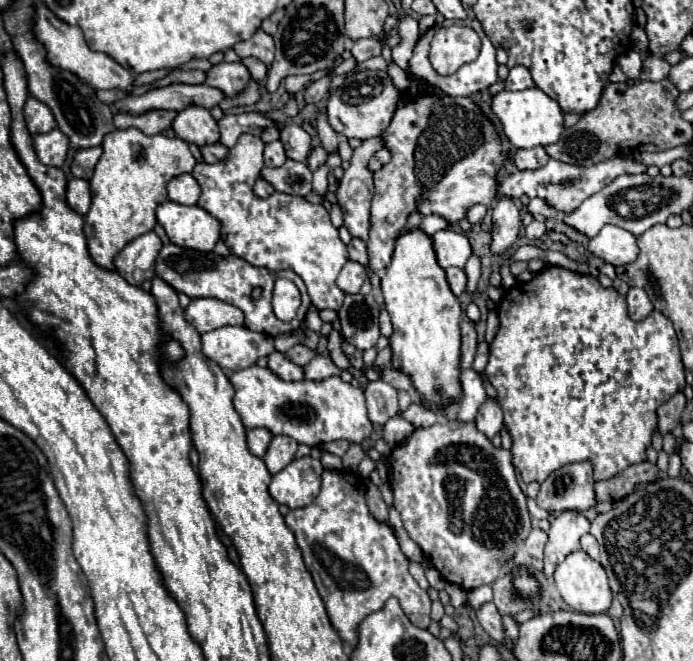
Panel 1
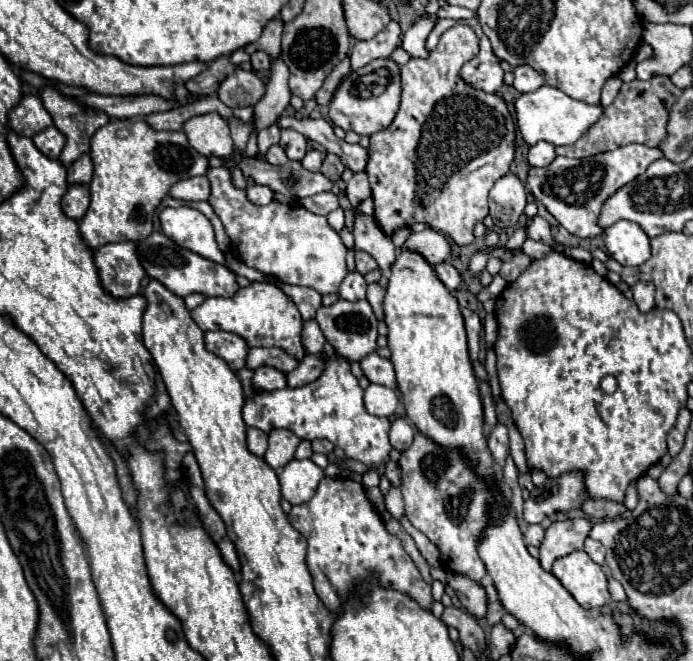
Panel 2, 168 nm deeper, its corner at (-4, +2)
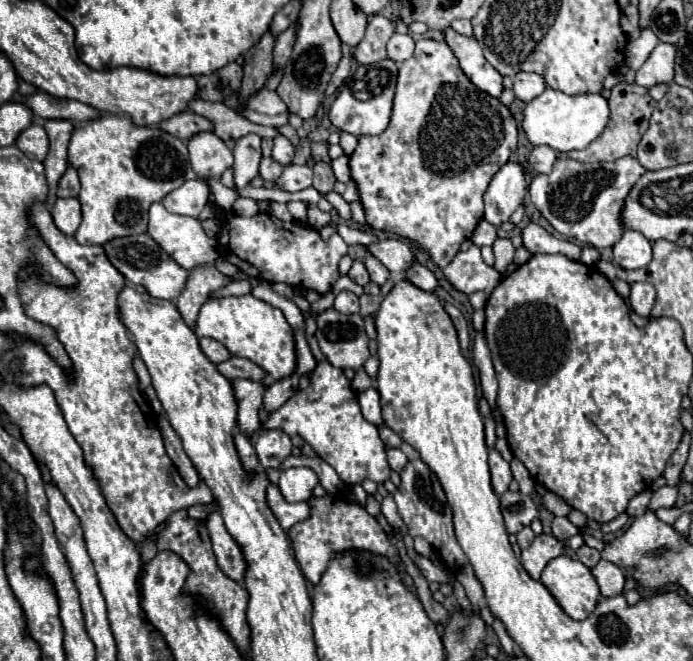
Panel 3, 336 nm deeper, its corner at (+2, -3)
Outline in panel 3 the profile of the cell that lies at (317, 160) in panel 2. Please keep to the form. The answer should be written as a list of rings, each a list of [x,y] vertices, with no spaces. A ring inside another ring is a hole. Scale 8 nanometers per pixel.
[[[287,165],[275,185],[281,191],[295,193],[295,191],[311,187],[311,183],[313,183],[313,169],[311,167],[307,167],[307,165]]]

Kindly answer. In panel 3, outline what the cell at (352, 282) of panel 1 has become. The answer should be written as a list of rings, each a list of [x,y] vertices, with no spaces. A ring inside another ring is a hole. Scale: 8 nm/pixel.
[[[341,291],[335,297],[335,305],[333,305],[339,313],[343,315],[351,315],[351,313],[359,313],[359,297],[351,291]]]

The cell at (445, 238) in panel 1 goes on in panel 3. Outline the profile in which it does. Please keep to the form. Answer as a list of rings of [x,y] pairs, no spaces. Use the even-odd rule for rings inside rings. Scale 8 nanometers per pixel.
[[[381,239],[377,243],[369,243],[365,245],[365,251],[377,257],[391,271],[391,277],[395,281],[403,279],[403,273],[415,261],[411,249],[403,241],[397,241],[397,239]]]

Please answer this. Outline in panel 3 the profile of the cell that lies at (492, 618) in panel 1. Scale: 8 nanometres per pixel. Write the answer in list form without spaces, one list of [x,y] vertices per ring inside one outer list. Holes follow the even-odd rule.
[[[417,555],[413,559],[413,563],[419,567],[419,571],[425,575],[427,581],[437,581],[437,583],[445,583],[445,581],[455,581],[455,577],[447,577],[447,573],[439,567],[435,567],[427,557],[423,555]]]

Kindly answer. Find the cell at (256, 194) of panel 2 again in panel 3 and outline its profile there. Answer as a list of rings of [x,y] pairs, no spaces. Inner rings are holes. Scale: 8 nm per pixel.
[[[237,199],[233,203],[233,213],[235,215],[243,215],[243,217],[253,217],[255,213],[259,213],[259,207],[257,207],[257,201],[255,199]]]

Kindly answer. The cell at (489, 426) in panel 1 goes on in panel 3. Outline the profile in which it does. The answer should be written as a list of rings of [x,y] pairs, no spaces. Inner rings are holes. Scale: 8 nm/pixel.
[[[497,449],[489,451],[489,469],[491,469],[491,487],[497,495],[503,495],[509,489],[509,483],[513,479],[509,463],[499,455]]]

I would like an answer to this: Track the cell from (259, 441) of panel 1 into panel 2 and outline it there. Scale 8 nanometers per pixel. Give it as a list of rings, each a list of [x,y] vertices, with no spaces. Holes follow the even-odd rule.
[[[249,428],[247,430],[247,444],[249,444],[249,450],[255,454],[255,456],[263,456],[265,450],[267,450],[267,434],[261,432],[259,428]]]

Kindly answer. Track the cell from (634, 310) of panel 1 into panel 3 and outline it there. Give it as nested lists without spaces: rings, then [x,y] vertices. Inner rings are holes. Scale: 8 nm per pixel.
[[[633,283],[629,301],[637,315],[649,317],[653,303],[655,303],[655,287],[651,283]]]

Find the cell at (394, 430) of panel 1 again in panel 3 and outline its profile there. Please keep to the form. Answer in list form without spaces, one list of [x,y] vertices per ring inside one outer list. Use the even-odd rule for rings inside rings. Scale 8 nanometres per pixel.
[[[389,449],[387,451],[387,461],[389,461],[391,469],[397,471],[397,473],[401,473],[405,469],[405,465],[407,465],[407,457],[405,457],[405,453],[401,449]]]

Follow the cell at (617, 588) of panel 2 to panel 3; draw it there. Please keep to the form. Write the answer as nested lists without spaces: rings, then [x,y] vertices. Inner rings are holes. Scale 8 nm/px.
[[[599,561],[591,573],[595,575],[597,583],[599,583],[599,589],[601,589],[601,595],[603,597],[615,597],[623,591],[623,585],[625,585],[625,575],[621,573],[621,569],[609,561]]]

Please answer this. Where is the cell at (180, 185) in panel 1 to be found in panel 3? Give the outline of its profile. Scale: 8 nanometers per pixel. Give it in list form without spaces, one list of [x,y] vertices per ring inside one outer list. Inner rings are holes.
[[[193,179],[193,181],[185,181],[181,187],[173,189],[161,203],[171,213],[199,217],[199,213],[207,205],[207,201],[209,201],[207,183]]]

